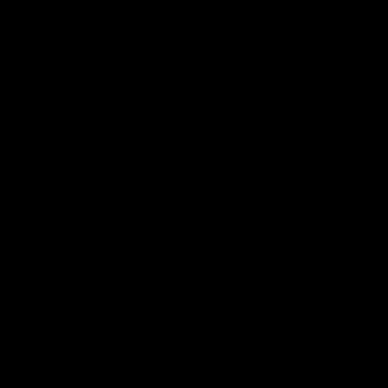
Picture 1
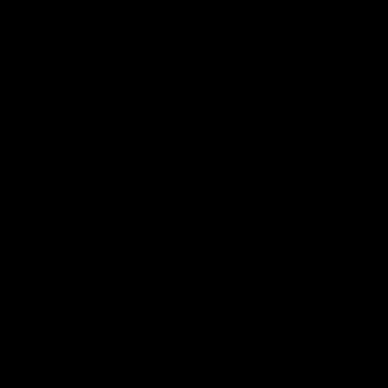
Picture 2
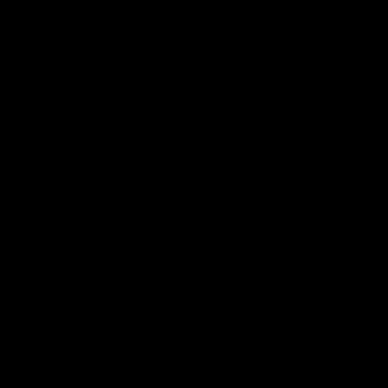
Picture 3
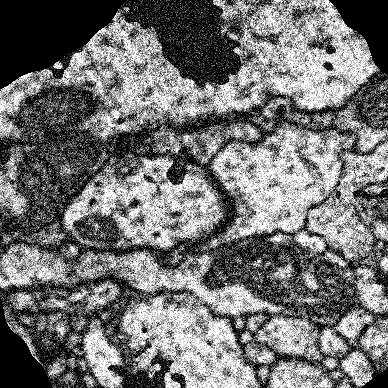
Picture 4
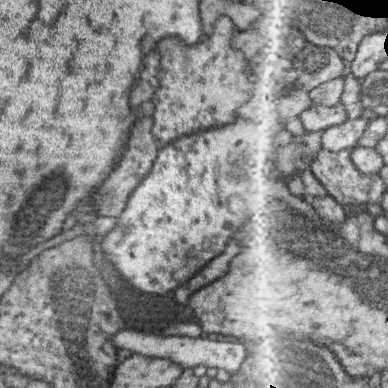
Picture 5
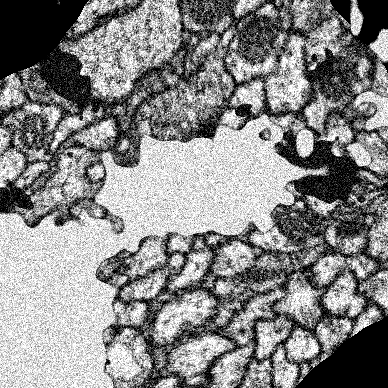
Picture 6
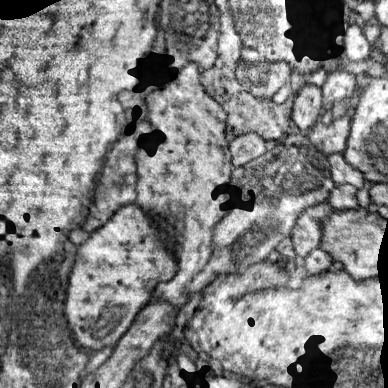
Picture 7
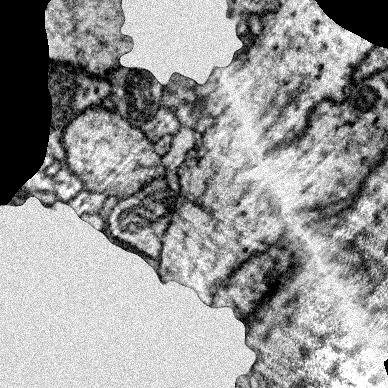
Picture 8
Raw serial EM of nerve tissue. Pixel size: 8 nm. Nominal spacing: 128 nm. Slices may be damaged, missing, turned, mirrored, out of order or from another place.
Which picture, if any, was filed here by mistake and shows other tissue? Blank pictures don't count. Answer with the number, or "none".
6

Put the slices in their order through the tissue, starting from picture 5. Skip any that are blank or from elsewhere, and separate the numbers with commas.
5, 4, 7, 8

